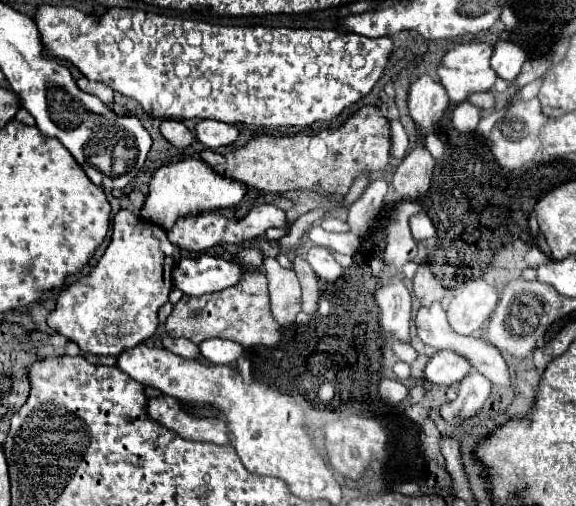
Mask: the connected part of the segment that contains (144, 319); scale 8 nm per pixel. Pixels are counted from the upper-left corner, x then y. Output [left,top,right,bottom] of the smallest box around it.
[48,209,182,355]

